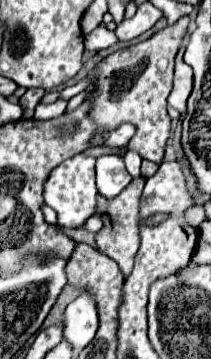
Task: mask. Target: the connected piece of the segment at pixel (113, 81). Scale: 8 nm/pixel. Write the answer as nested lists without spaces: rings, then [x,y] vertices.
[[[180,17],[174,25],[166,25],[162,31],[154,33],[150,39],[120,49],[106,59],[102,59],[90,73],[92,85],[86,91],[90,99],[90,119],[98,125],[98,133],[90,139],[92,147],[104,145],[104,135],[122,123],[136,125],[136,135],[126,145],[130,151],[140,153],[142,159],[160,163],[164,157],[164,147],[170,137],[170,117],[166,111],[166,99],[172,89],[174,57],[180,49],[182,39],[188,33],[192,17]]]

